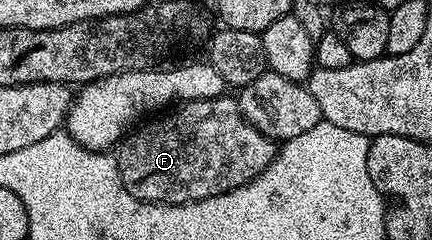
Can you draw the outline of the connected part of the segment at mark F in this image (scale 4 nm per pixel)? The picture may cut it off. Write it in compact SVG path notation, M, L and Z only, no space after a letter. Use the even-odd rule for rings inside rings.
M224 93L215 99L192 99L175 106L166 114L158 117L163 119L150 121L155 123L142 125L147 127L139 126L133 134L123 138L116 151L124 189L145 203L198 203L237 187L245 187L248 181L268 169L276 154L275 140L264 137L264 133L247 121L238 107L237 98L230 96L229 99L229 94Z

